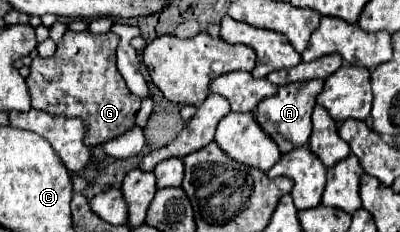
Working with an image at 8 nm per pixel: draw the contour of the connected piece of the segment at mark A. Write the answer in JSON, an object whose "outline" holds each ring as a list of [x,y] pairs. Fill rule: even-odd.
{"outline":[[[304,81],[304,83],[288,83],[278,87],[278,93],[272,97],[266,97],[260,101],[260,105],[254,109],[254,117],[264,129],[264,133],[274,139],[280,153],[288,153],[296,147],[302,147],[308,143],[308,137],[312,133],[312,109],[316,105],[316,97],[322,91],[324,81]]]}

